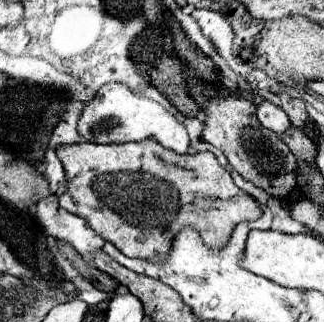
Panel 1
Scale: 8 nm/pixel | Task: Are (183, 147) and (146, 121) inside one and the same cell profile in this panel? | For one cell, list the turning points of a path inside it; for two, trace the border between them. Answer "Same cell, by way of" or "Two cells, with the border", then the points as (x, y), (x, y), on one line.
Same cell, by way of (163, 134)

